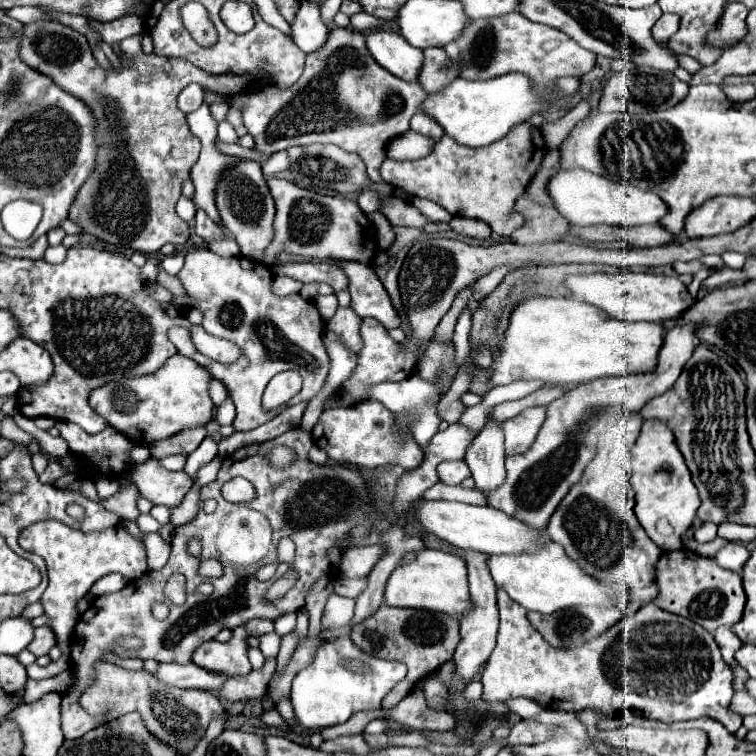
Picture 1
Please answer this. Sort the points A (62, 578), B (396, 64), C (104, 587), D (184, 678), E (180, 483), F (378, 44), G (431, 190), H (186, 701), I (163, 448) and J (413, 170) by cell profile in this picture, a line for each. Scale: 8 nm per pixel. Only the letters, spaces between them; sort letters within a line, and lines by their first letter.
A
B F
C
D
E
G J
H
I

